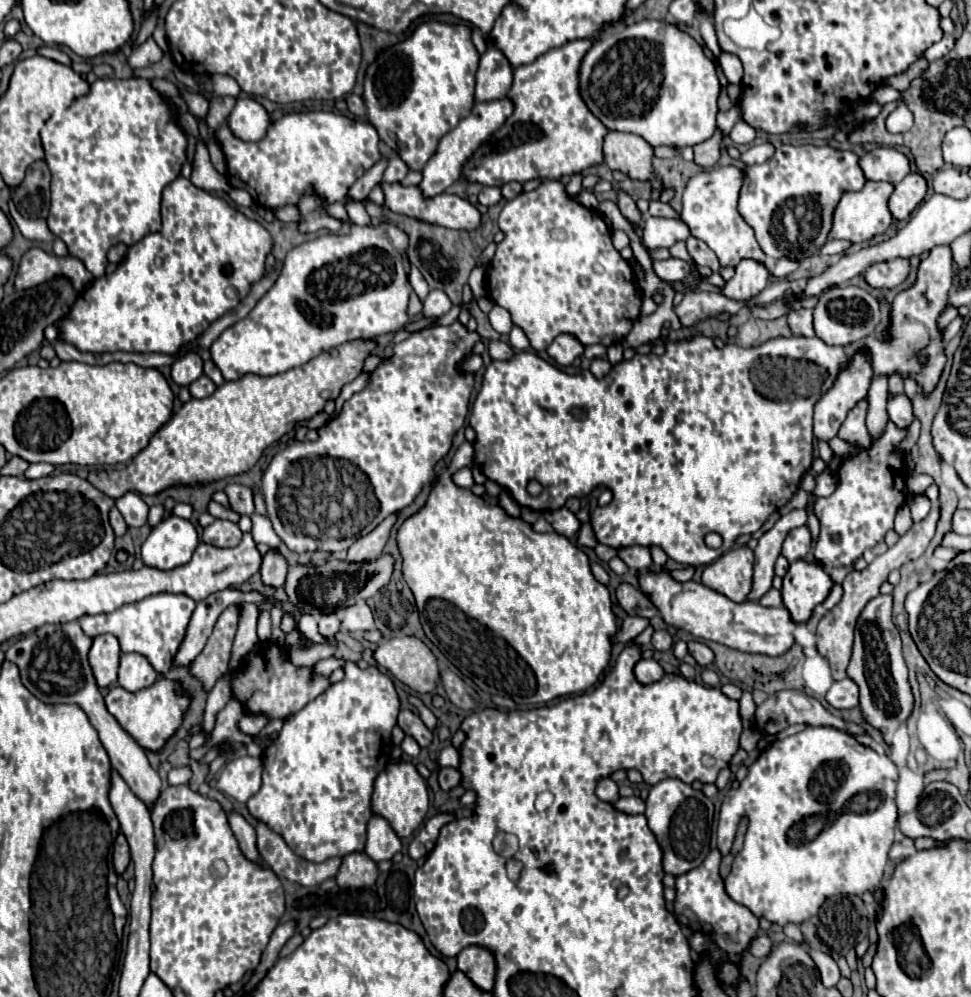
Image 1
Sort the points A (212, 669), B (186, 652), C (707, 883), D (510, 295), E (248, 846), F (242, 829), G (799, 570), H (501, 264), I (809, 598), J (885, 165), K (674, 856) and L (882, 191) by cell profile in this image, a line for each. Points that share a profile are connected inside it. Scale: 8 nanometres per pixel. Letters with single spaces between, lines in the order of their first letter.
A
B
C
D H
E F
G I
J
K
L

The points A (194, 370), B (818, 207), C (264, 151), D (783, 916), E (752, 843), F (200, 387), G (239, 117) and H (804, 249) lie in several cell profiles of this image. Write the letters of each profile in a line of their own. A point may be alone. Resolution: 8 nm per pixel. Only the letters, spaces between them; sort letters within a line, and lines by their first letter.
A
B H
C
D E
F
G

